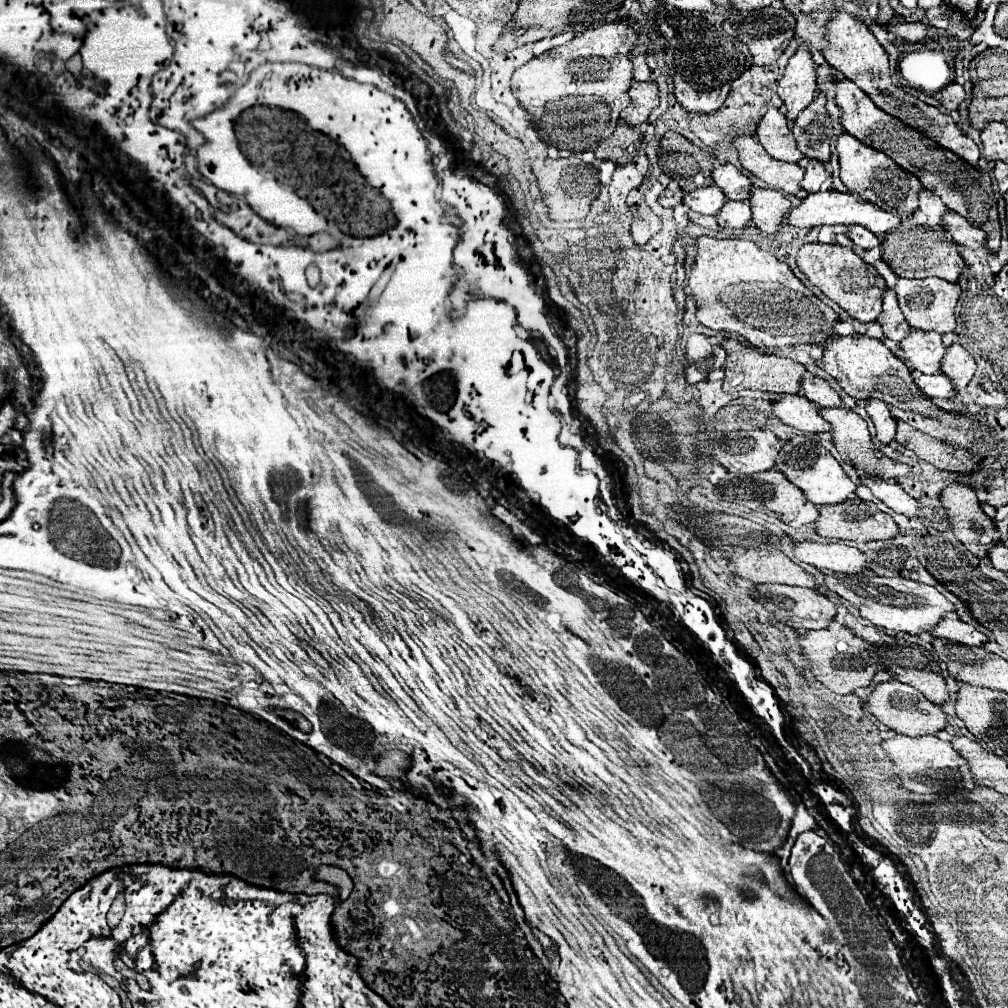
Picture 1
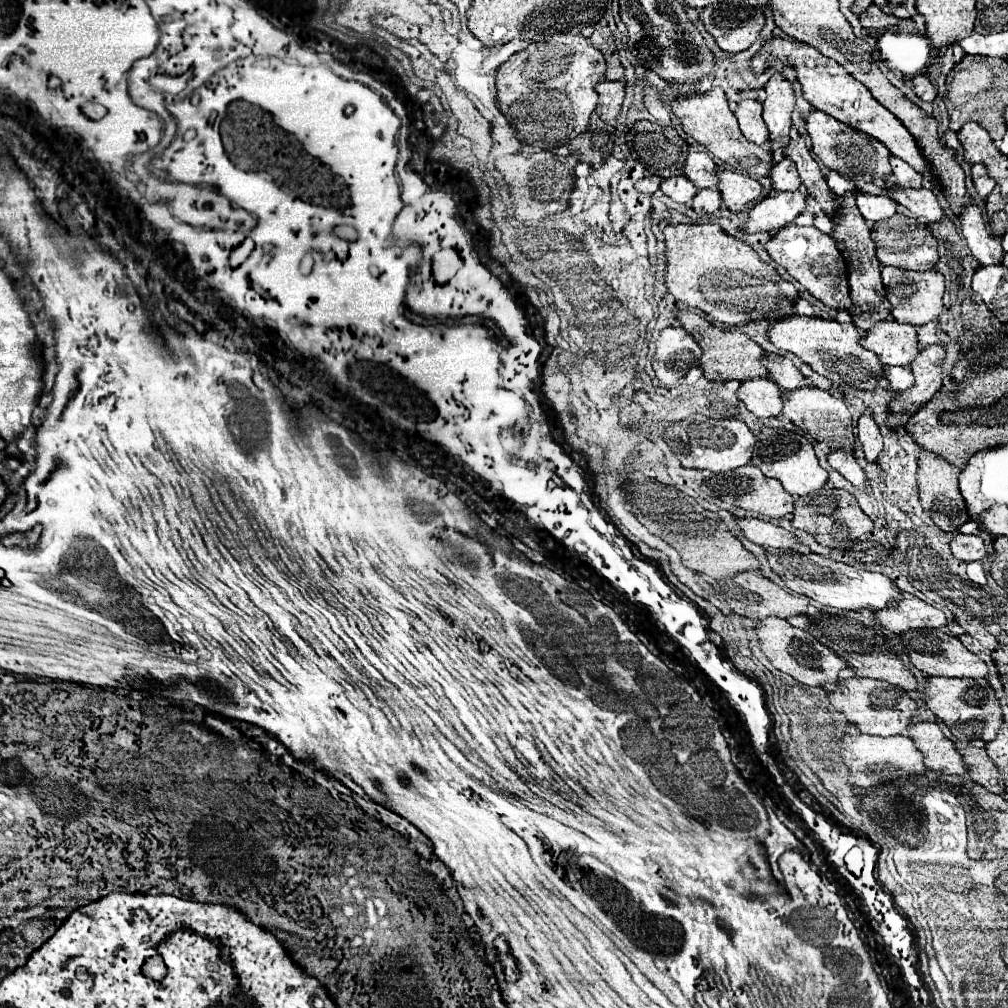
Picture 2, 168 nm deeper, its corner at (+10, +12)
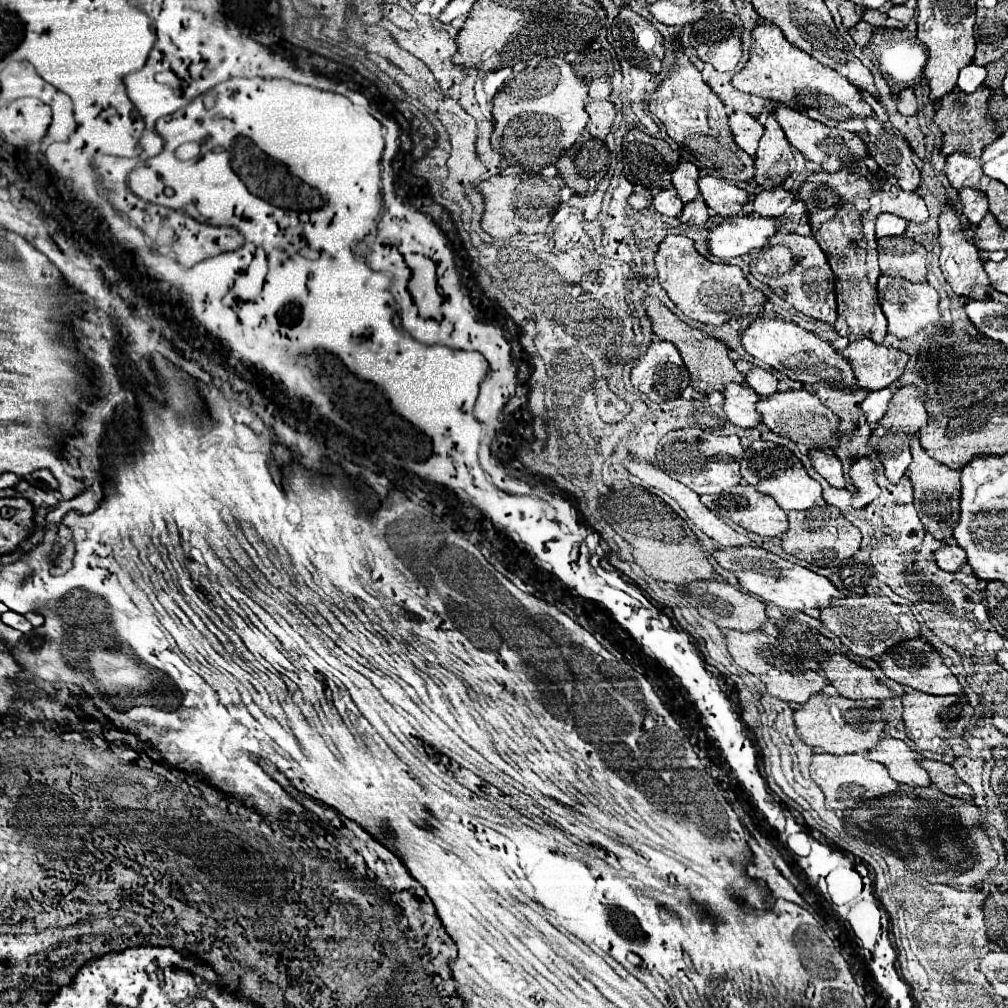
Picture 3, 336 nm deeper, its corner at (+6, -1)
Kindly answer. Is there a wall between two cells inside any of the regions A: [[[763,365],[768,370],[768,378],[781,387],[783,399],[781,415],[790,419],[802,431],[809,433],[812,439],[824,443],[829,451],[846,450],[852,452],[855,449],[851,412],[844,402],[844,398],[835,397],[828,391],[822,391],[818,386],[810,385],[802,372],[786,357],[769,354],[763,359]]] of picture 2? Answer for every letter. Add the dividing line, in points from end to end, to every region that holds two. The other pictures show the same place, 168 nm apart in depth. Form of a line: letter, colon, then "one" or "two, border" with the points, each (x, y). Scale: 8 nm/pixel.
A: two, border (809, 384), (795, 388), (782, 390)

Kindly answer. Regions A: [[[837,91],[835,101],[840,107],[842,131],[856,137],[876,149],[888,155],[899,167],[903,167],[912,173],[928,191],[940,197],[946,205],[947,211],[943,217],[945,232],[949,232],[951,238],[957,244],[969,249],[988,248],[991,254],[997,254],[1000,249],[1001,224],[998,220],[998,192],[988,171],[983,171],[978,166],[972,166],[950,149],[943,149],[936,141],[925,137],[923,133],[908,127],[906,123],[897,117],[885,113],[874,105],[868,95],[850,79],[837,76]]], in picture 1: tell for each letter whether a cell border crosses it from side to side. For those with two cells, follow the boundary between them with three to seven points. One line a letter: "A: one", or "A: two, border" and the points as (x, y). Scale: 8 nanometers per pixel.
A: two, border (949, 211), (952, 210), (972, 224), (979, 226), (985, 232), (985, 246)

